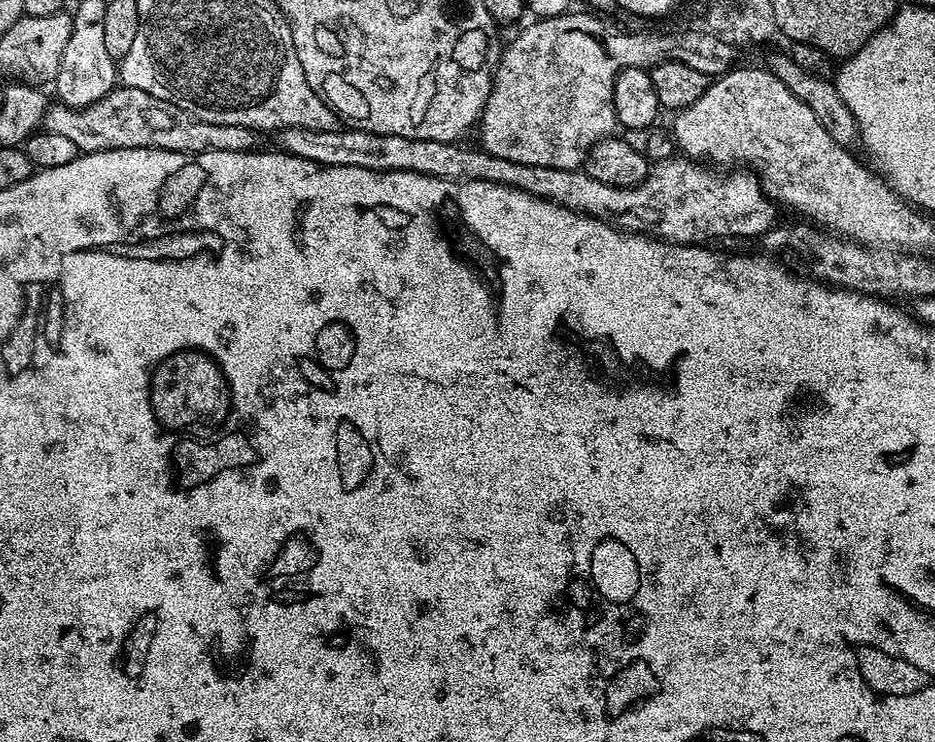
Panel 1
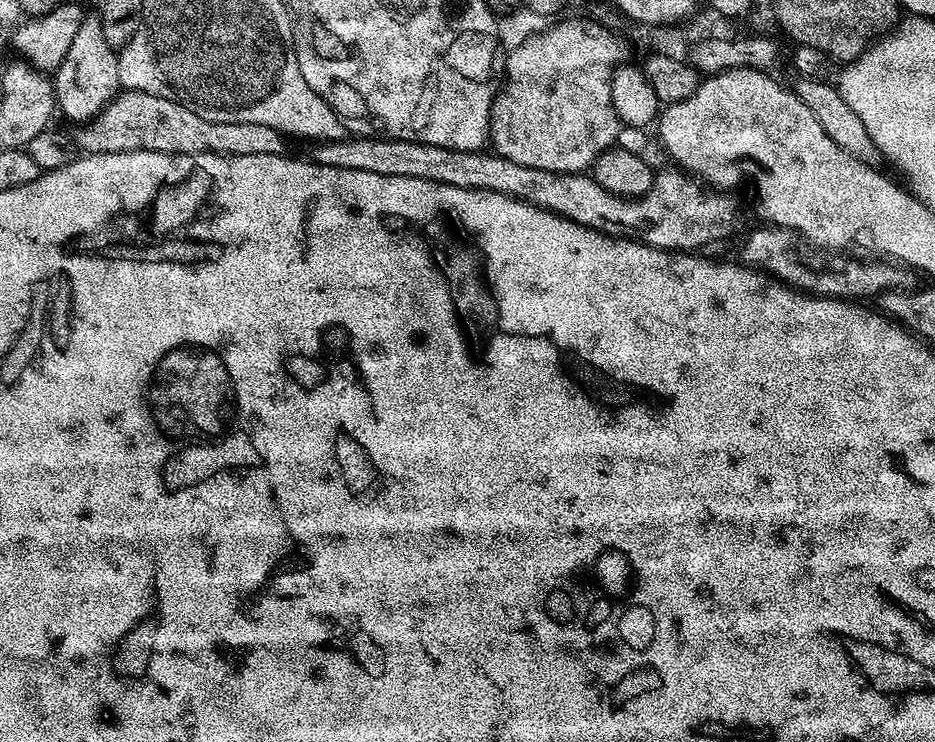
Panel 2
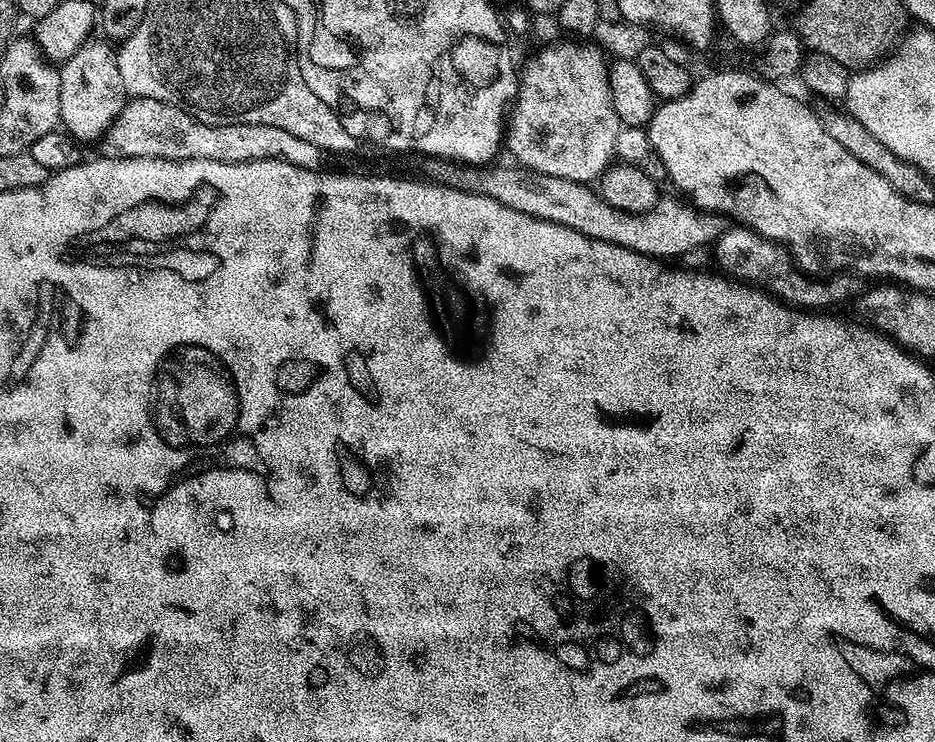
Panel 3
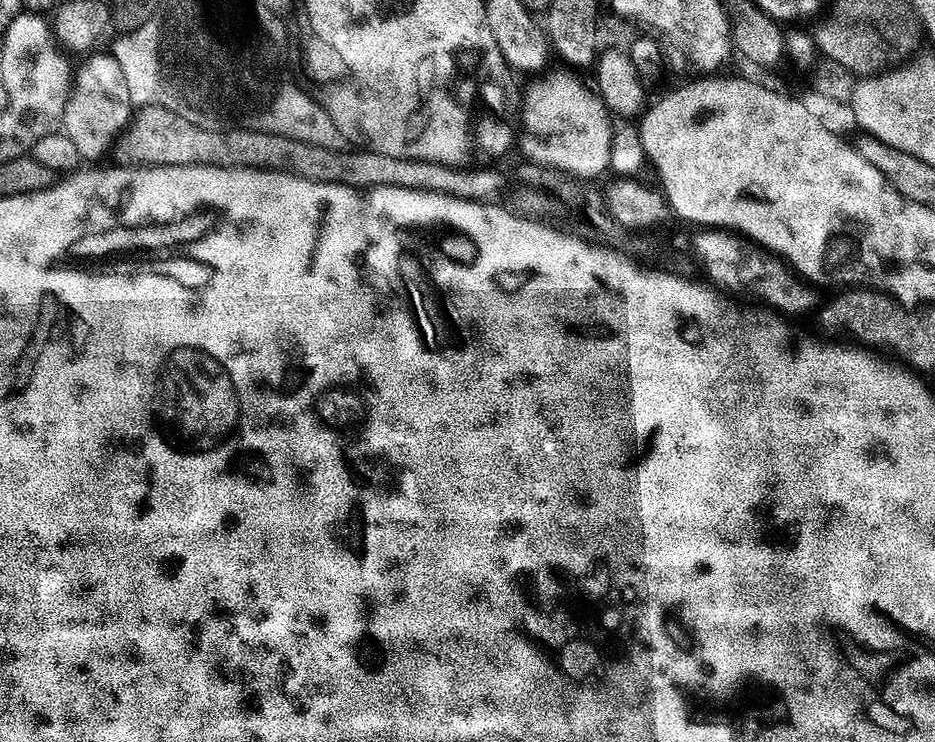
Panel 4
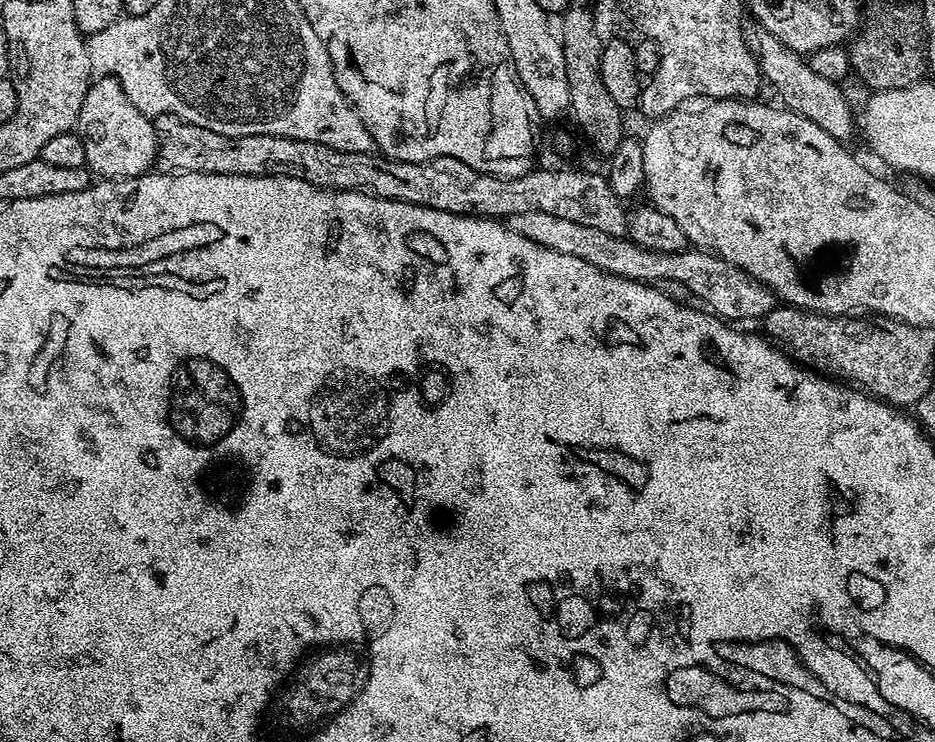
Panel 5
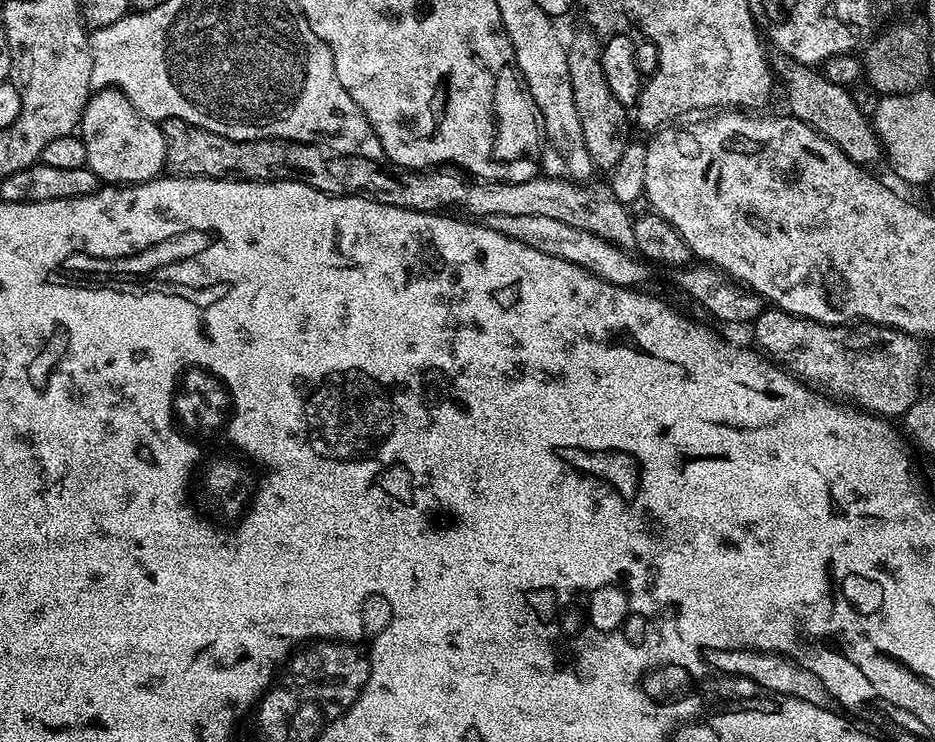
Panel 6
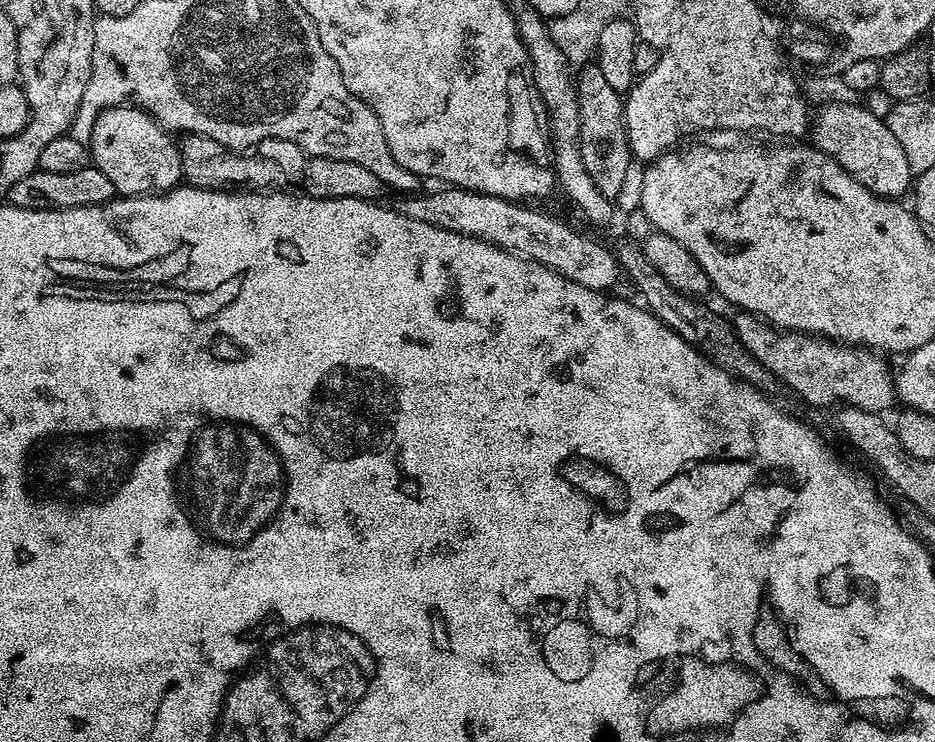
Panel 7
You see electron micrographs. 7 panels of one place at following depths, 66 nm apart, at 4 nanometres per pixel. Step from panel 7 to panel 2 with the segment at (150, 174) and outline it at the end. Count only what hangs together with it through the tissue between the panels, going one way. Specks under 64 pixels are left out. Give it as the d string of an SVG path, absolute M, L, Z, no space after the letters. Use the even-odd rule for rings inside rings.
M85 15L84 22L66 58L54 72L56 103L61 113L65 112L72 120L88 122L97 117L121 91L120 57L117 49L106 42L102 34L102 22L99 15Z

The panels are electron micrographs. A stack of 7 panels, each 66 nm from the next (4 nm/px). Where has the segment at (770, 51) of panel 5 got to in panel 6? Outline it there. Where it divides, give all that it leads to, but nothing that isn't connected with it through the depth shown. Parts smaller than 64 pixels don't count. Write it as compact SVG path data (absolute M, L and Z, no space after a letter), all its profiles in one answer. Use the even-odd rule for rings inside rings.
M785 59L784 65L778 68L778 76L788 83L787 111L796 119L806 122L815 132L822 135L834 146L846 154L854 163L861 166L872 166L872 163L882 156L882 141L877 135L873 121L854 106L851 91L845 85L829 80L823 71L815 67L798 64L794 60Z

